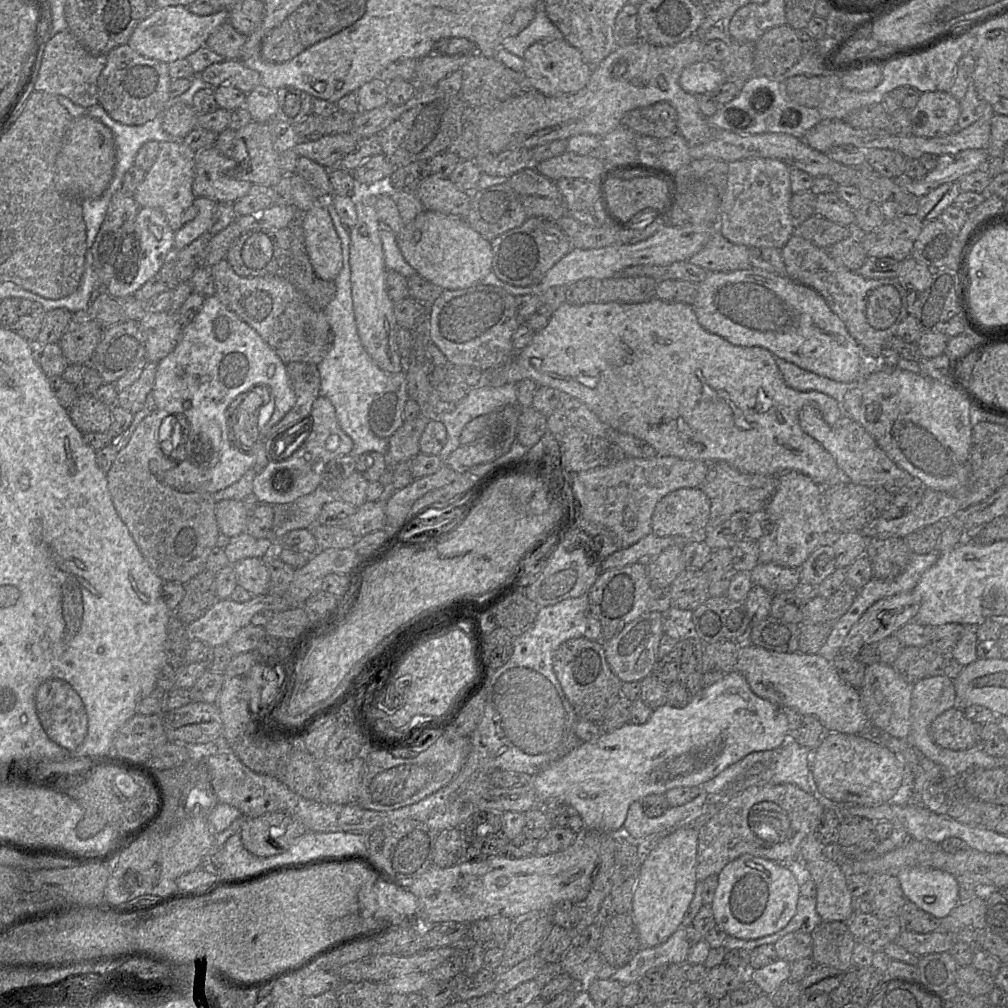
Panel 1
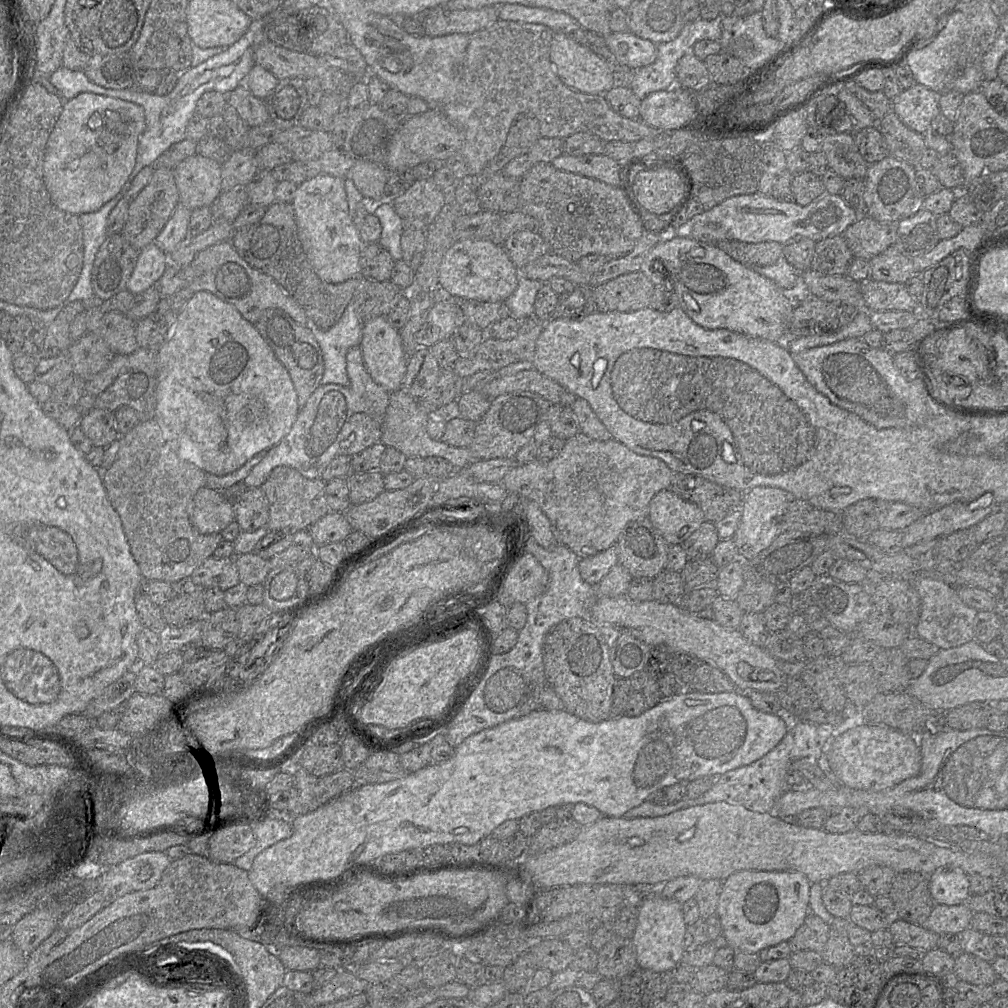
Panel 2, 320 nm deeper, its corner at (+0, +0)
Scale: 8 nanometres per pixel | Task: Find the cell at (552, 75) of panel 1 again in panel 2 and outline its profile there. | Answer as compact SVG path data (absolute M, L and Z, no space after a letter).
M564 32L554 34L550 60L560 80L579 92L604 94L615 86L611 65Z

